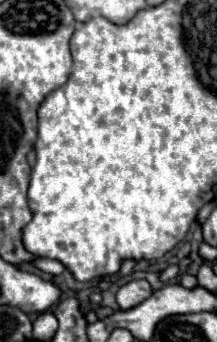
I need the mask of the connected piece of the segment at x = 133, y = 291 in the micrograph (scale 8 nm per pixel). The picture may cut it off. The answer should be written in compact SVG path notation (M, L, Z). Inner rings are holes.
M132 280L118 290L116 302L122 310L128 310L128 308L134 308L140 302L144 302L150 294L152 294L152 286L146 280Z

